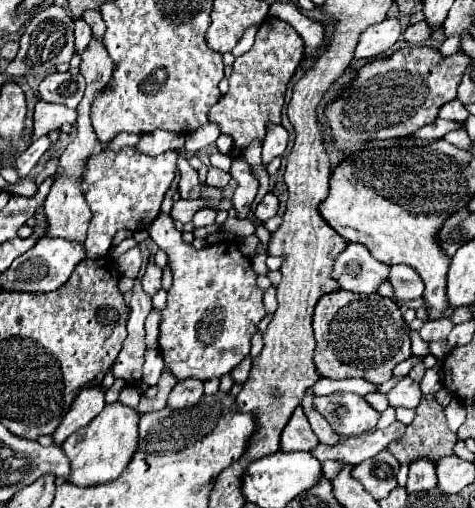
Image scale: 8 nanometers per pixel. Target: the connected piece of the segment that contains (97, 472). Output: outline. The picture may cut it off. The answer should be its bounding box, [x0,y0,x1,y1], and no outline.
[62,401,140,487]

